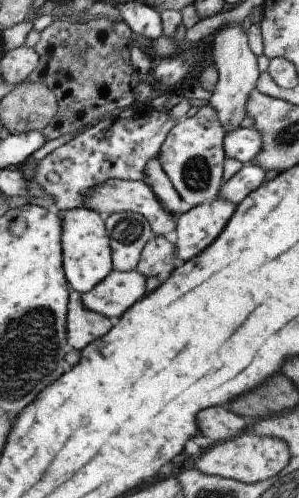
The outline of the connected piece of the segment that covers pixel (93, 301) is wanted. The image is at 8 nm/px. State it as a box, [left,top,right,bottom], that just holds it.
[84,270,146,317]

